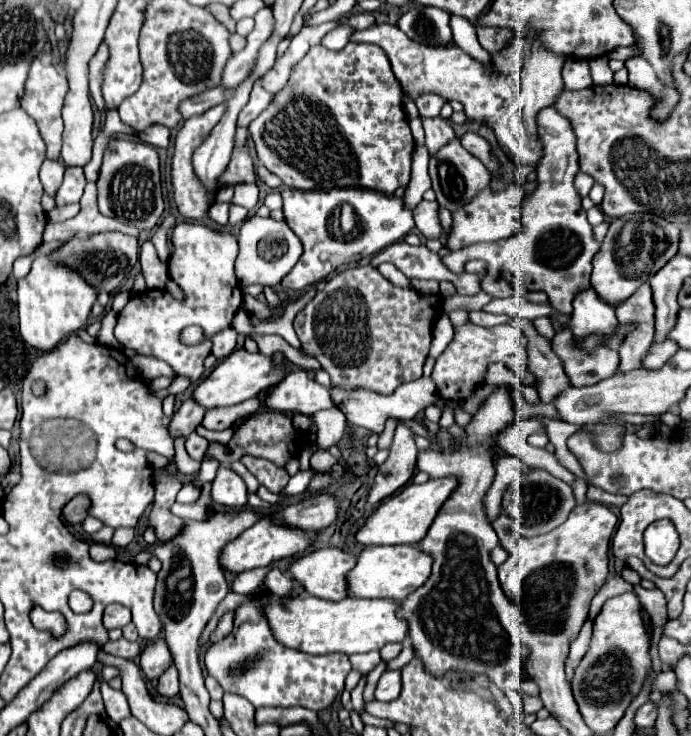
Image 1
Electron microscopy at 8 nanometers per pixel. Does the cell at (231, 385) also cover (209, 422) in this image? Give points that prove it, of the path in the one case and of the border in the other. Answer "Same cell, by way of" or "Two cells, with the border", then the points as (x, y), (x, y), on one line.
Two cells, with the border (207, 409), (218, 408), (221, 406), (234, 406), (235, 404), (246, 402), (247, 400), (255, 398), (255, 396), (259, 395)

